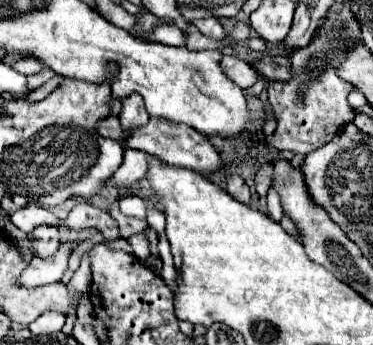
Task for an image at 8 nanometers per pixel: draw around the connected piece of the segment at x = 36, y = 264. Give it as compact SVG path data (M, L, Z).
M62 243L52 259L32 259L28 269L22 271L20 283L24 287L40 287L60 281L64 271L68 269L68 259L74 249L76 243Z

